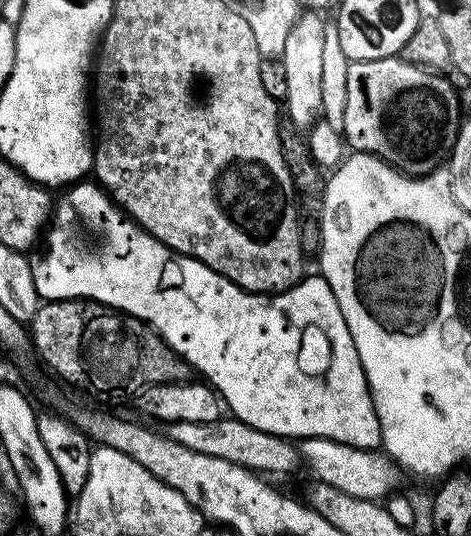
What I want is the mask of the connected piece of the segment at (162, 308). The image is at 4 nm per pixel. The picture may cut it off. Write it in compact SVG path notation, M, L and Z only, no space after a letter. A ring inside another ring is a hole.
M81 180L69 185L61 194L64 195L60 199L58 197L55 199L50 225L46 230L48 246L41 245L40 255L31 259L34 288L41 299L49 302L67 302L69 298L82 298L90 302L100 302L103 306L110 306L117 312L123 312L129 319L150 328L152 333L157 334L177 356L183 358L195 373L197 370L201 374L197 375L205 383L211 385L212 389L220 395L227 413L239 422L250 424L250 428L258 428L267 434L276 434L279 438L289 440L329 438L359 450L375 451L381 445L378 416L372 403L372 394L368 391L368 381L364 375L362 360L358 356L358 348L354 348L354 336L350 336L350 328L346 328L346 316L342 316L342 308L338 308L338 300L334 300L334 292L323 276L315 276L316 278L305 276L301 278L300 283L282 294L251 294L249 290L236 286L218 272L206 268L206 264L188 258L184 254L175 254L169 246L147 234L137 222L125 215L124 211L112 201L112 197L105 192L103 186L95 181Z

